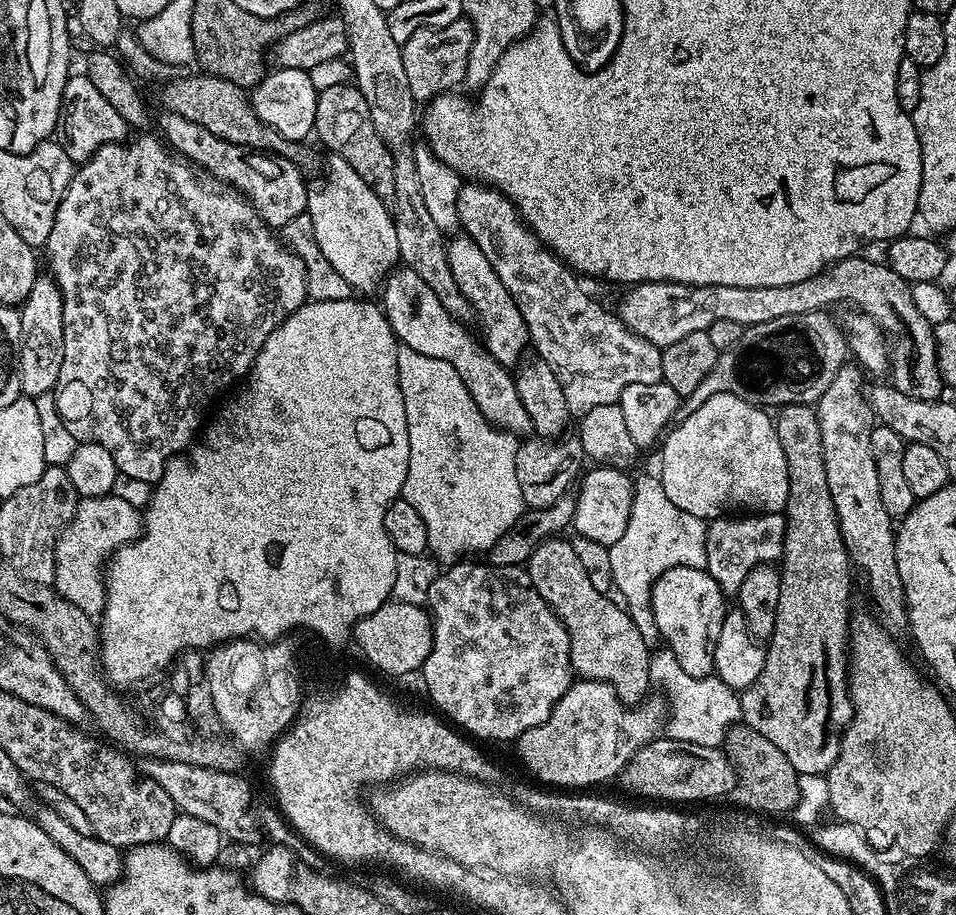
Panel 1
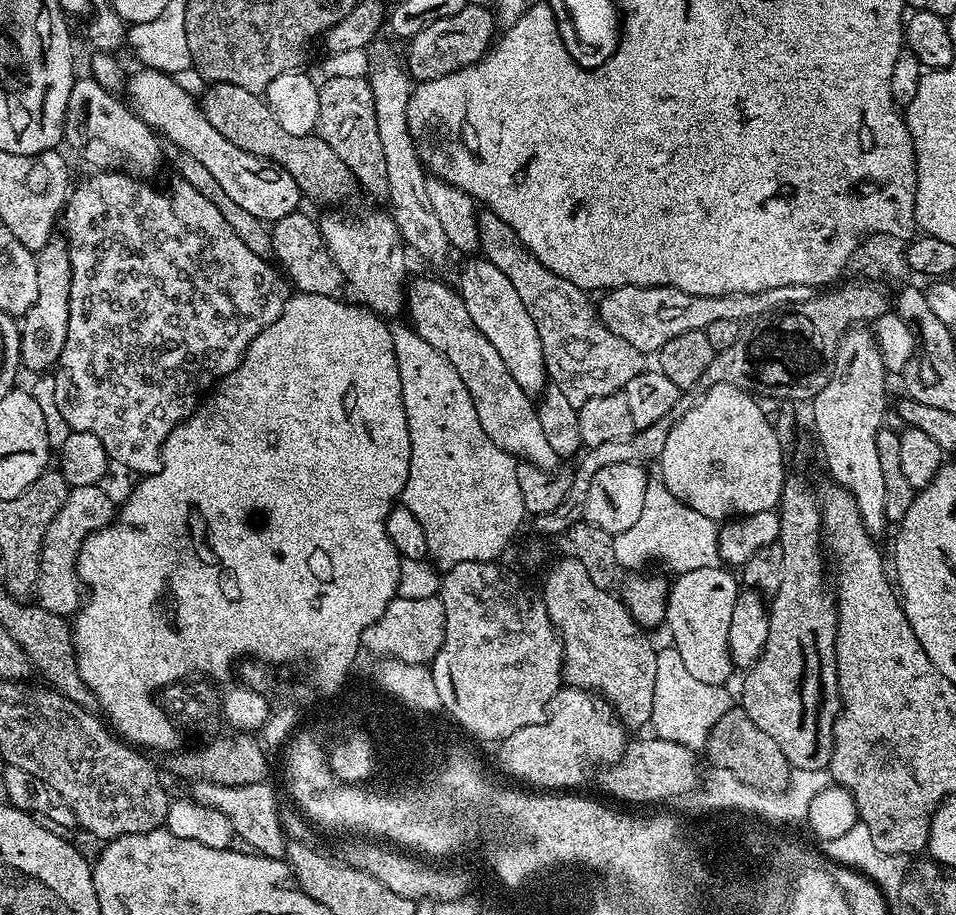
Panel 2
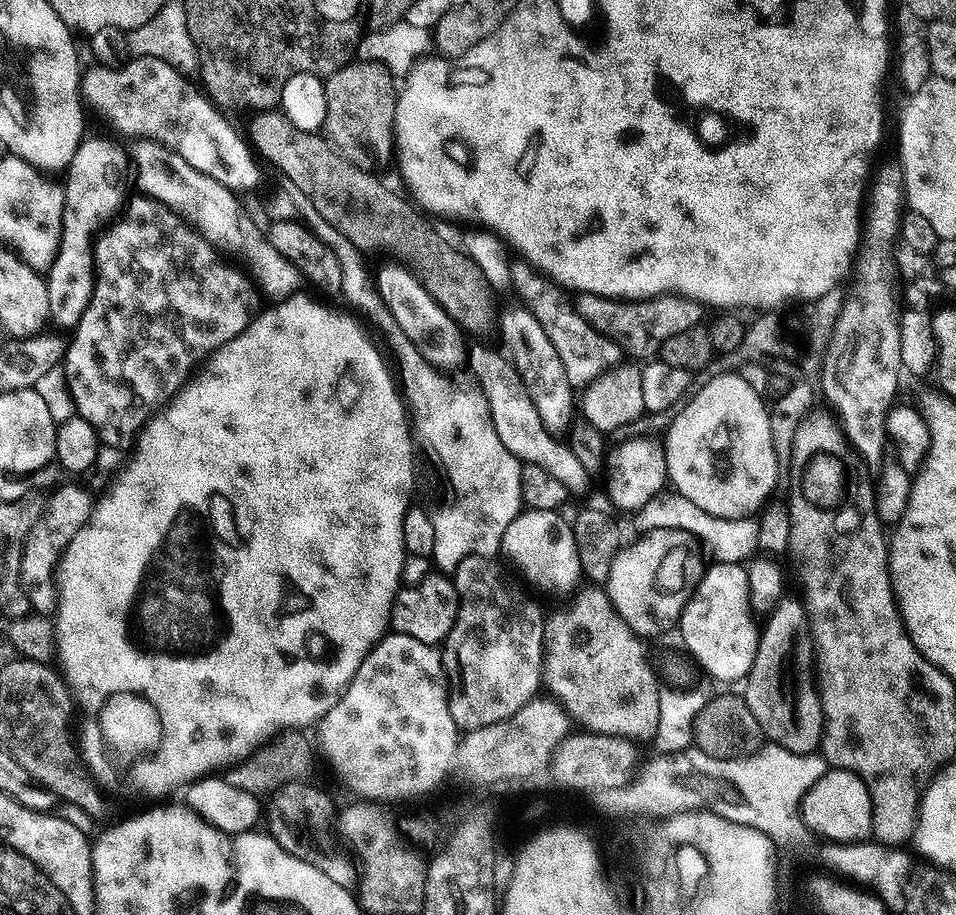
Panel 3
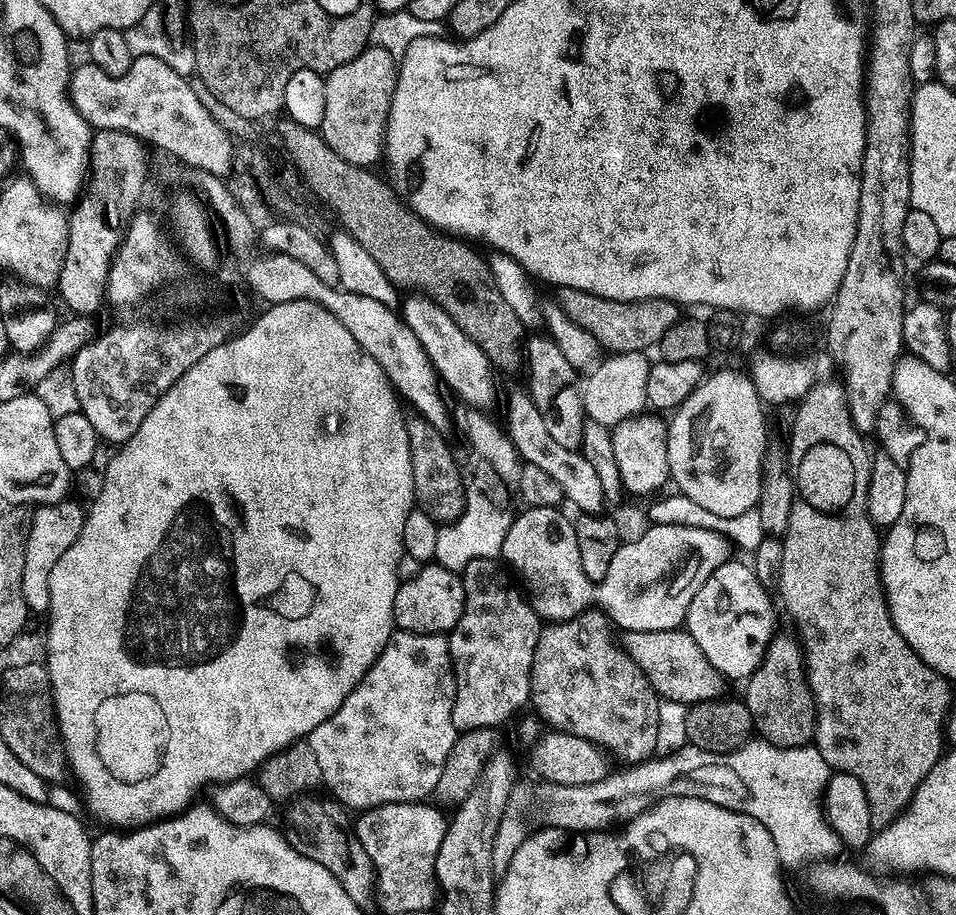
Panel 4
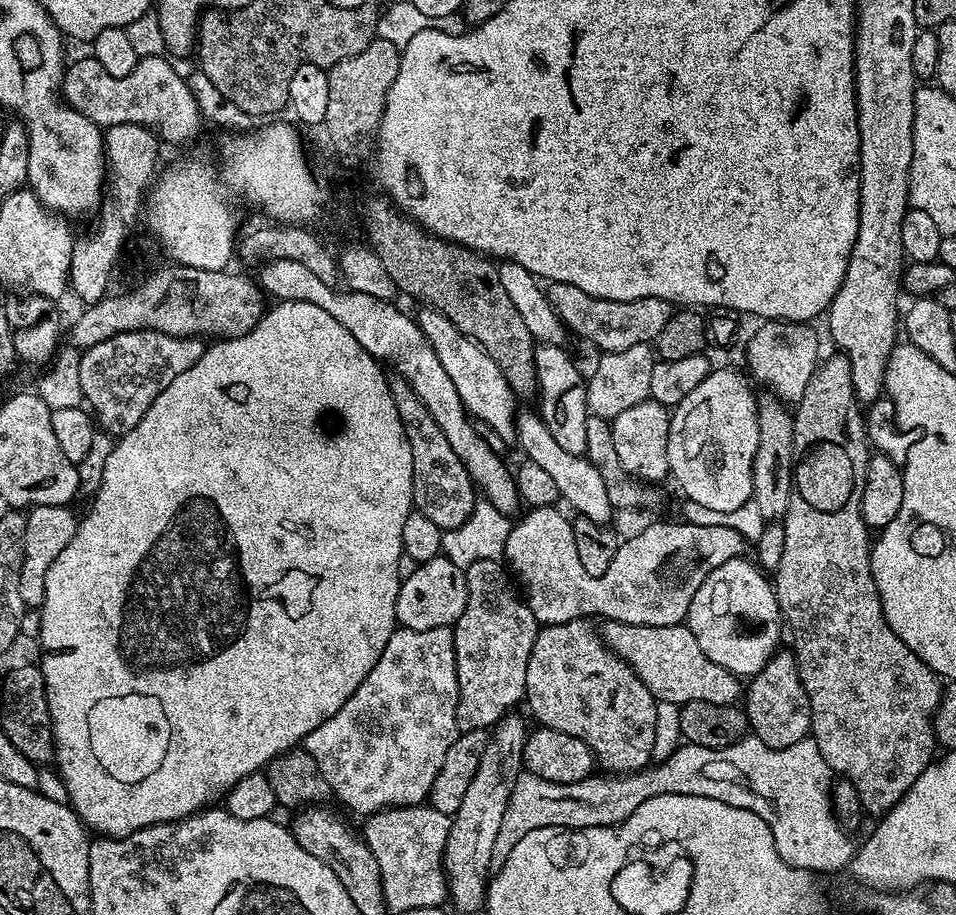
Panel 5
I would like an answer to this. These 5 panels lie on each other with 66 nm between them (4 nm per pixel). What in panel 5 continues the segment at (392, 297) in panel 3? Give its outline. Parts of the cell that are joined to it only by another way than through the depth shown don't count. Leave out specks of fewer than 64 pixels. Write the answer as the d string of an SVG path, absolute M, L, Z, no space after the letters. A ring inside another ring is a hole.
M427 306L419 310L421 311L420 316L418 315L420 335L431 344L436 360L442 364L443 370L446 370L451 381L454 382L454 387L458 390L461 402L464 403L467 411L477 421L480 419L494 435L501 436L509 442L515 441L518 400L512 395L502 370L498 370L495 362L473 340L462 335L442 313Z

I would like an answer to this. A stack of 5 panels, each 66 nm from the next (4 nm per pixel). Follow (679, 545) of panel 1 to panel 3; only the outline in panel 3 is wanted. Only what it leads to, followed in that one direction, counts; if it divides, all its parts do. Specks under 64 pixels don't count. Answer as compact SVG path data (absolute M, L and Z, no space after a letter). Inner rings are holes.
M679 494L668 495L656 496L650 502L646 502L644 508L640 509L638 519L640 519L642 529L668 528L670 531L687 533L692 538L697 536L698 539L705 540L714 551L722 555L719 557L731 558L736 562L743 561L745 559L743 556L749 555L748 557L751 557L757 551L758 524L755 519L727 520L726 518L718 518L706 514L706 510L698 510L698 506L694 506L694 502L690 502L690 498Z

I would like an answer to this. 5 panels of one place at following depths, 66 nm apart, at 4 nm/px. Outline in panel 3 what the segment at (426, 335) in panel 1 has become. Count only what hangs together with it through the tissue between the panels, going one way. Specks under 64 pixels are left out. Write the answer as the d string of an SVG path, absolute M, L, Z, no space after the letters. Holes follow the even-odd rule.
M488 348L471 349L470 364L472 360L472 372L484 391L484 400L488 403L487 419L497 432L502 446L524 464L542 466L546 474L554 474L558 482L566 485L569 493L576 494L588 484L588 472L584 469L584 460L576 456L571 447L563 448L557 437L548 431L548 427L542 422L542 414L534 410L534 402L530 394L524 388L520 375L516 373L516 367L506 359L499 351L491 352Z

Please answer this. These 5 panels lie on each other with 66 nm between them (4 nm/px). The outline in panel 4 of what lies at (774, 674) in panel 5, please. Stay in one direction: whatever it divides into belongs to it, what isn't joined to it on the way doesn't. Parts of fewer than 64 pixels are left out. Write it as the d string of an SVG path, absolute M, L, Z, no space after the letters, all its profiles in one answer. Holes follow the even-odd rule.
M773 635L760 665L746 681L748 689L742 693L752 715L753 729L780 748L803 748L813 739L816 730L816 702L808 688L802 644L792 636Z

